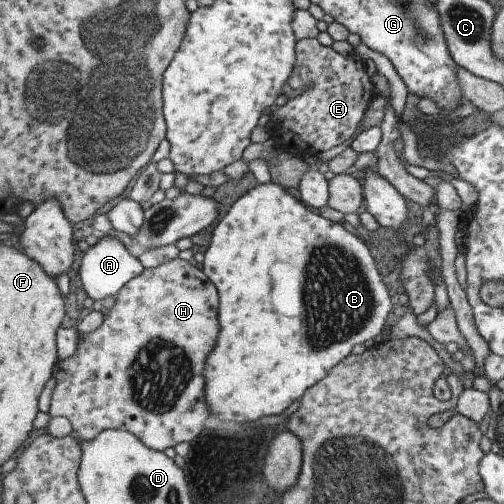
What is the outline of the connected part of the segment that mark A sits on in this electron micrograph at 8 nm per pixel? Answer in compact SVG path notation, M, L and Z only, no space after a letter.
M98 235L93 245L89 245L81 255L78 275L81 288L91 300L100 300L113 296L126 282L135 278L142 270L142 264L138 258L133 257L116 237L111 235Z

